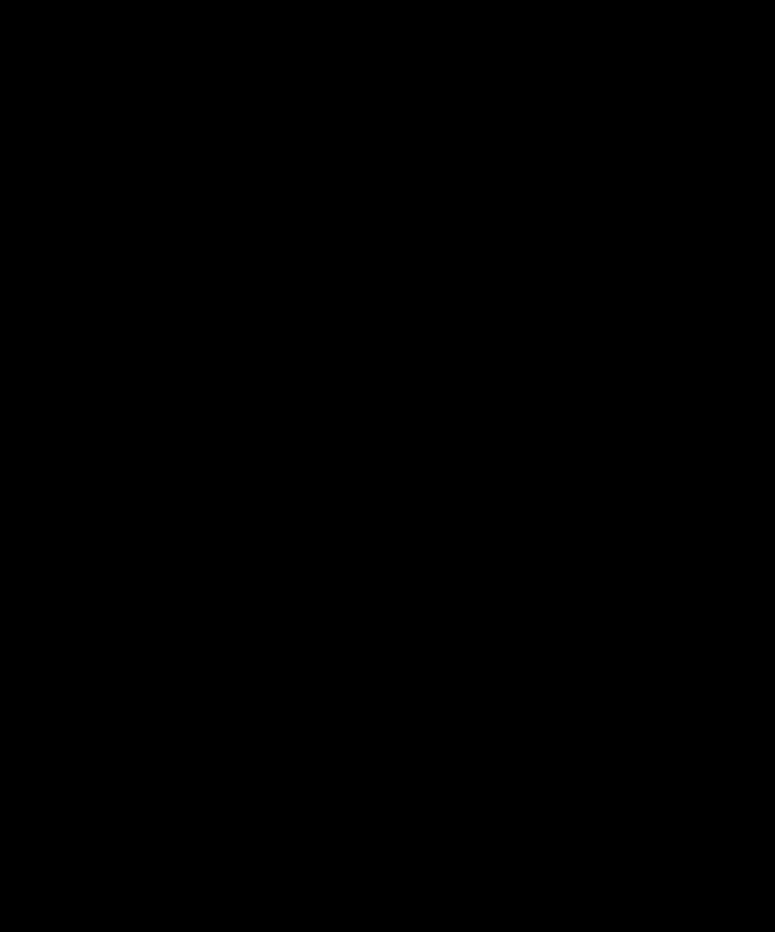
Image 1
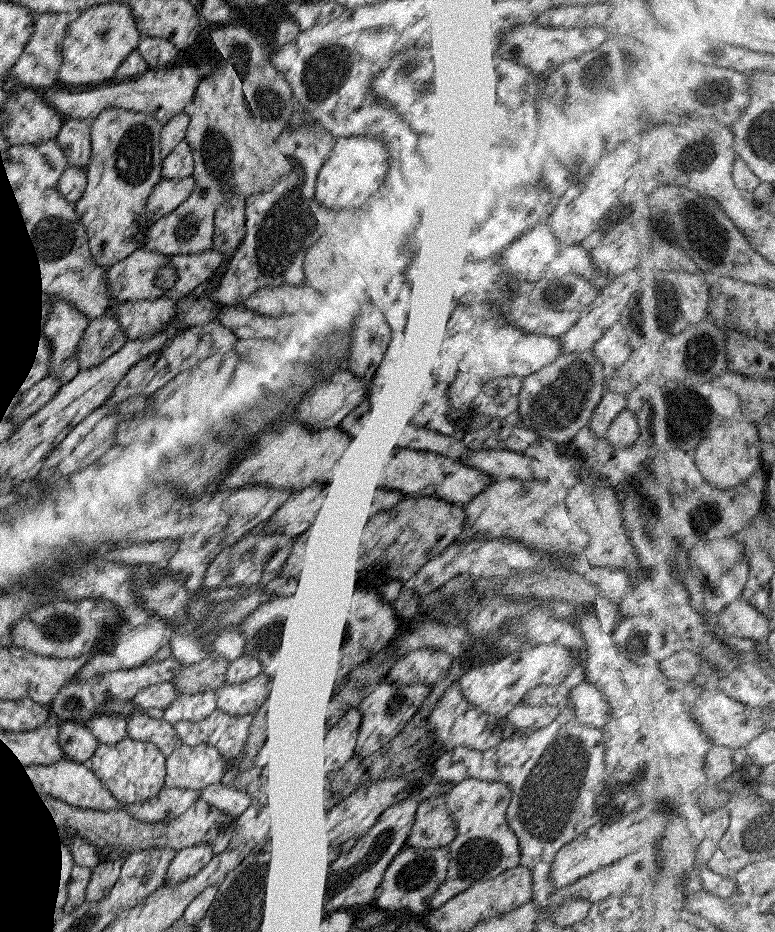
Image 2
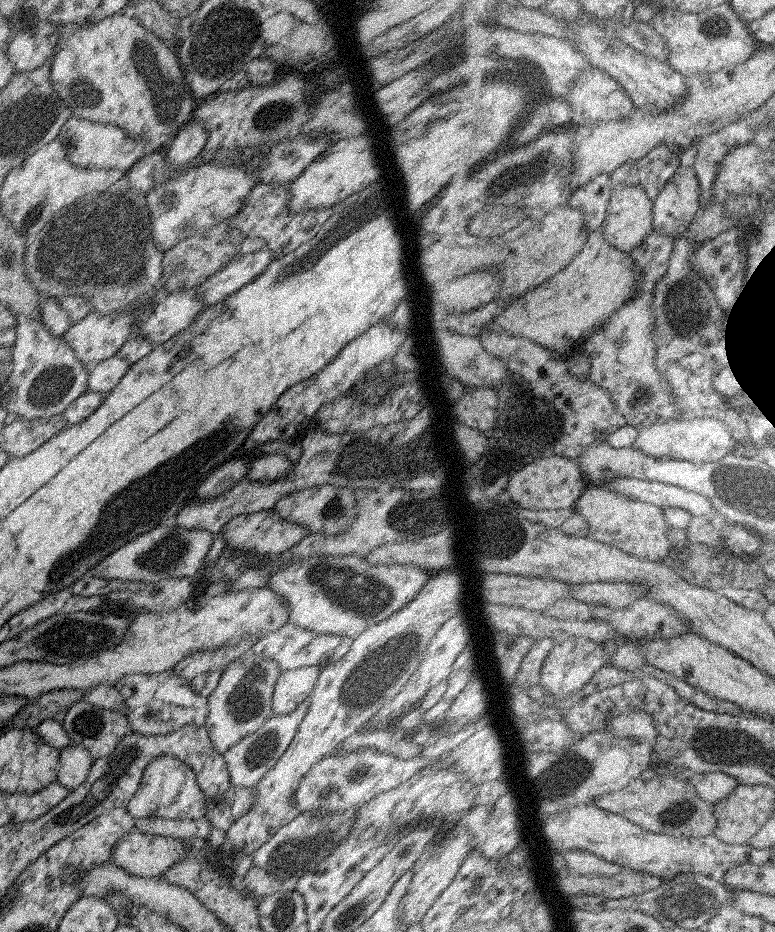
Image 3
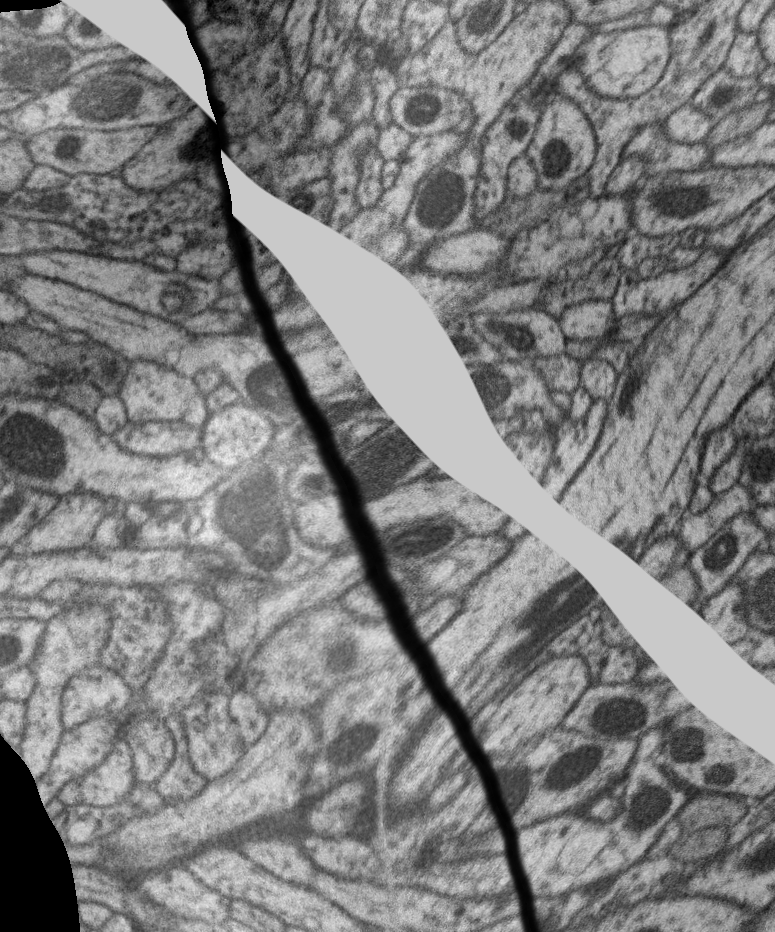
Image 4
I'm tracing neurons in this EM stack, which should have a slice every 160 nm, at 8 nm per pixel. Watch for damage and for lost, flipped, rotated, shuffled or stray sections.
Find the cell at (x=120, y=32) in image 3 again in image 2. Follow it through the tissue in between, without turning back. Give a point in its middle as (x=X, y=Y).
(x=244, y=127)

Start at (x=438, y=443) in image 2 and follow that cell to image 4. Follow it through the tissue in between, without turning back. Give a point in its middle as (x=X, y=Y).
(x=599, y=378)

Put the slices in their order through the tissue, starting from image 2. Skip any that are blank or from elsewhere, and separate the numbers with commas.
2, 4, 3

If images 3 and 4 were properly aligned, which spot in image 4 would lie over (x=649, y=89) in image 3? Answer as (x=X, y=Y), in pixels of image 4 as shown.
(x=205, y=853)

